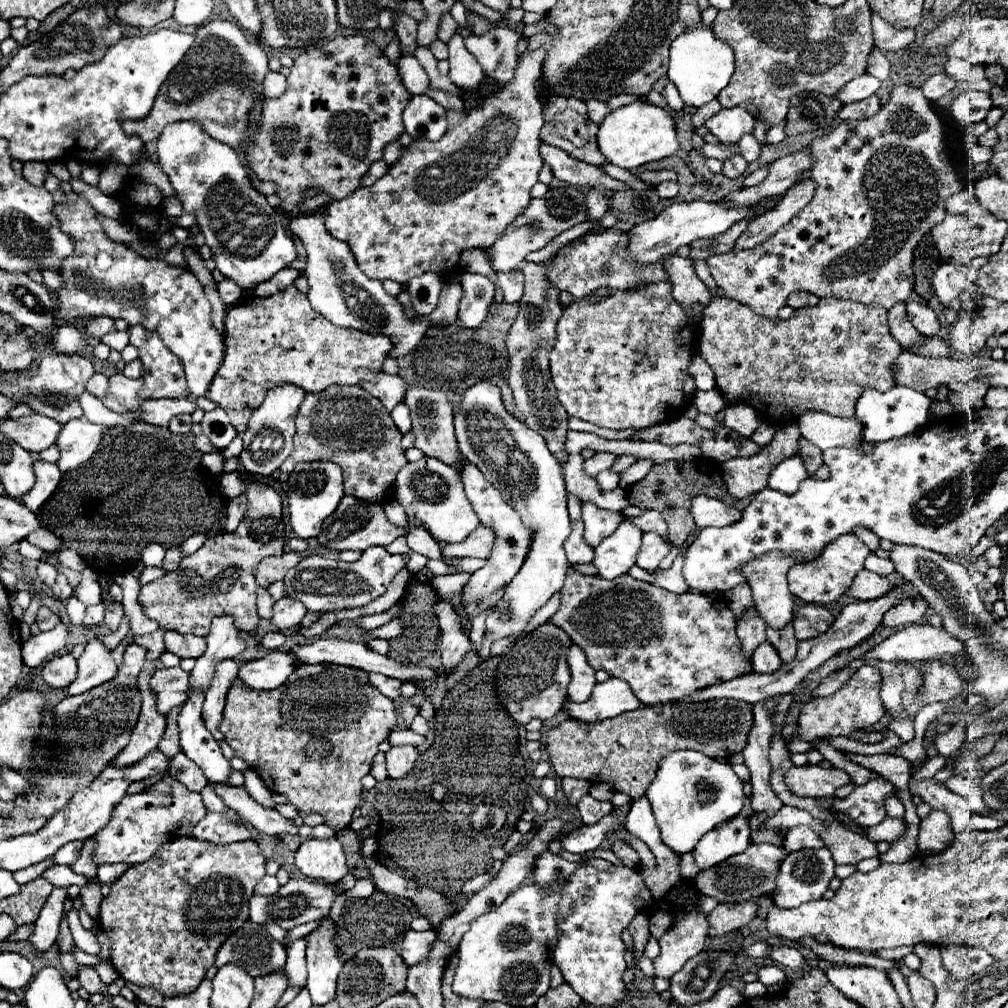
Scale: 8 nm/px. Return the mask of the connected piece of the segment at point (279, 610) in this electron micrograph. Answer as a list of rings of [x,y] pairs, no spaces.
[[[284,596],[274,604],[274,614],[272,614],[270,622],[272,622],[274,630],[284,632],[284,630],[290,630],[290,628],[298,626],[304,616],[306,616],[304,606],[300,602],[296,602],[294,598]]]

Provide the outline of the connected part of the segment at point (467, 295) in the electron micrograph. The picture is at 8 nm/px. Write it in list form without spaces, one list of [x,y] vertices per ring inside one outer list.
[[[466,272],[462,276],[462,290],[464,296],[458,306],[458,320],[466,328],[480,326],[494,300],[494,284],[486,276]]]

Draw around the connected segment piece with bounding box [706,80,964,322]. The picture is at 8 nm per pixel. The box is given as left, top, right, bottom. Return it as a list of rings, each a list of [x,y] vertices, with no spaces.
[[[902,80],[892,86],[888,104],[884,104],[876,116],[840,122],[834,130],[814,138],[810,150],[810,178],[816,184],[810,204],[794,216],[788,226],[762,242],[762,246],[710,256],[706,262],[712,278],[728,298],[748,304],[756,314],[772,322],[778,320],[778,310],[786,304],[788,296],[798,290],[816,296],[856,300],[886,310],[898,302],[906,302],[914,290],[914,250],[946,216],[946,200],[964,186],[944,154],[942,122],[930,102],[920,88]]]

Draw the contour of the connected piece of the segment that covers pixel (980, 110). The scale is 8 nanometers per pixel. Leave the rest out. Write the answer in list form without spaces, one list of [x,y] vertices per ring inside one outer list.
[[[962,92],[952,100],[950,112],[952,116],[966,128],[986,118],[988,110],[992,108],[992,98],[988,92]]]

